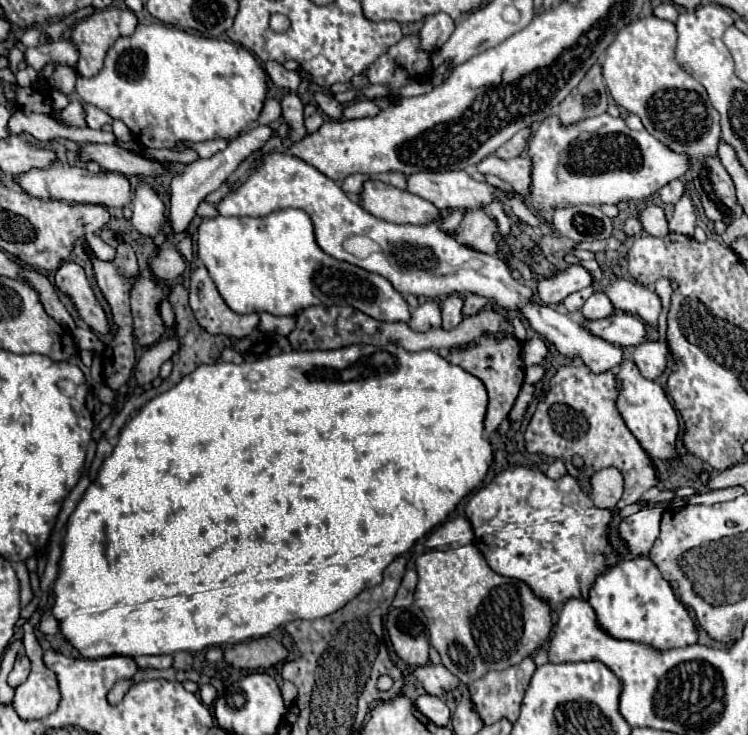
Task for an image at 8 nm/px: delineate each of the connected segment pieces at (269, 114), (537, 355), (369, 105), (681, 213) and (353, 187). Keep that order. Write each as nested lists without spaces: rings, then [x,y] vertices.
[[[268,99],[262,113],[260,113],[260,123],[262,125],[272,125],[272,123],[276,123],[280,119],[280,115],[282,115],[280,103],[276,99]]]
[[[530,339],[524,343],[524,349],[522,349],[522,359],[524,359],[524,365],[534,365],[534,363],[542,363],[544,357],[548,353],[548,347],[542,339]]]
[[[360,99],[360,101],[350,103],[350,105],[344,109],[344,119],[368,117],[368,115],[376,115],[376,113],[380,113],[380,109],[378,109],[378,105],[376,105],[372,99]]]
[[[684,195],[676,203],[674,215],[670,217],[668,225],[670,225],[672,233],[680,233],[680,235],[688,235],[688,237],[694,235],[694,229],[696,229],[696,209],[694,209],[692,199],[688,195]]]
[[[352,175],[352,177],[346,177],[344,183],[342,183],[342,189],[350,195],[358,195],[360,193],[360,185],[368,179],[368,175]]]

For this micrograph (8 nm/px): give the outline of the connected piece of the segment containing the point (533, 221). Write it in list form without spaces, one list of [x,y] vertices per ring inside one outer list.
[[[511,197],[509,198],[509,206],[518,218],[528,225],[536,227],[542,224],[542,219],[534,215],[532,210],[521,200]]]

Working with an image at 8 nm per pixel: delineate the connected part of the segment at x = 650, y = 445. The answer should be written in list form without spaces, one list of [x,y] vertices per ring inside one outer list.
[[[624,359],[624,365],[620,365],[618,379],[622,381],[622,393],[618,397],[618,411],[622,419],[626,421],[628,429],[632,435],[640,441],[642,449],[662,461],[672,461],[678,457],[676,453],[676,443],[680,439],[680,423],[678,423],[678,413],[674,411],[672,403],[668,401],[664,389],[658,383],[652,383],[650,379],[644,379],[636,365],[628,359]]]

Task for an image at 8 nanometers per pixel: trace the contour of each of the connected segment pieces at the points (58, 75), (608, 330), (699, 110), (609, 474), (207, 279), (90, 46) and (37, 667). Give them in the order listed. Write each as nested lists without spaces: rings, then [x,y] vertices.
[[[56,65],[56,73],[40,85],[48,87],[48,89],[58,89],[60,93],[70,97],[74,93],[74,81],[76,81],[76,71],[72,71],[70,67],[64,67],[64,65]]]
[[[614,313],[604,321],[582,321],[592,333],[604,337],[604,341],[612,341],[620,347],[636,347],[648,341],[646,325],[628,313]]]
[[[648,15],[648,17],[642,17],[630,25],[626,25],[616,35],[612,45],[606,49],[604,63],[602,63],[602,75],[604,75],[606,87],[612,95],[612,99],[620,107],[624,107],[628,113],[638,115],[642,119],[644,127],[648,129],[648,133],[652,133],[656,139],[660,139],[674,151],[686,153],[690,157],[690,161],[694,163],[700,157],[716,155],[716,145],[720,141],[720,115],[710,105],[706,89],[678,65],[678,61],[674,57],[676,37],[678,37],[676,25],[666,19],[658,19],[656,15]]]
[[[614,467],[600,469],[592,475],[590,487],[592,487],[590,497],[596,507],[614,509],[622,497],[622,475]]]
[[[198,265],[190,277],[190,307],[198,325],[212,335],[246,337],[258,327],[258,315],[238,315],[220,297],[208,269]]]
[[[118,7],[96,11],[94,15],[78,21],[70,35],[80,49],[76,71],[84,77],[94,77],[100,71],[106,51],[114,45],[114,41],[132,35],[136,27],[138,17],[130,9]]]
[[[34,629],[24,631],[24,651],[32,663],[30,677],[14,691],[14,705],[24,719],[42,719],[58,709],[60,687],[58,677],[42,661],[42,647]]]

